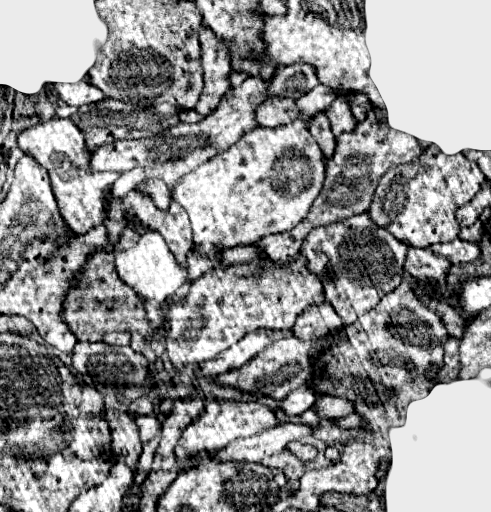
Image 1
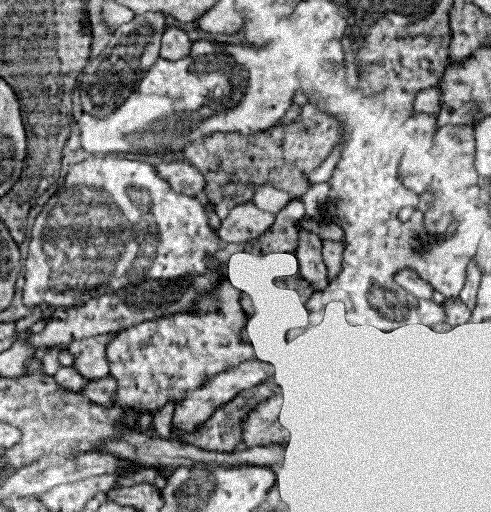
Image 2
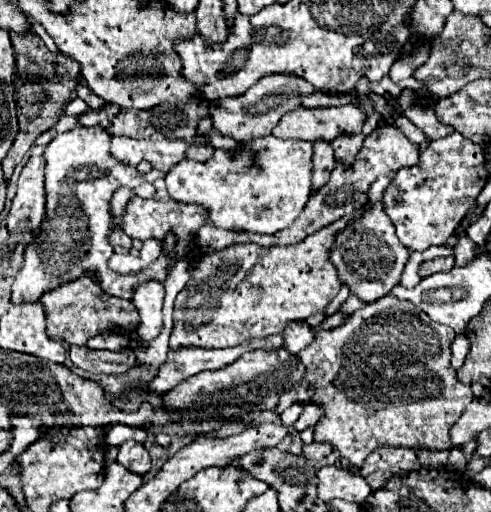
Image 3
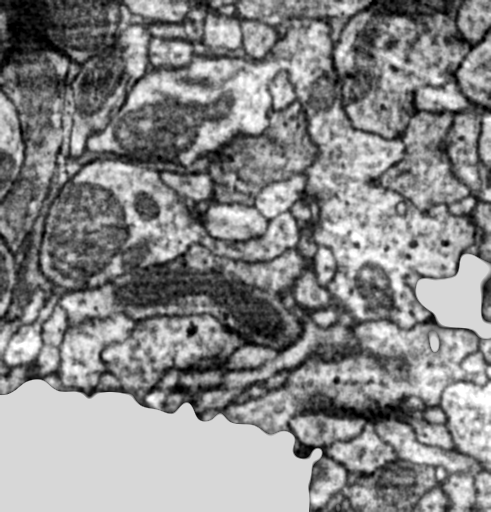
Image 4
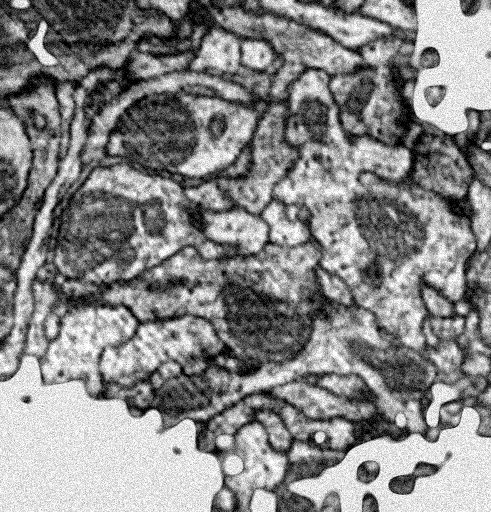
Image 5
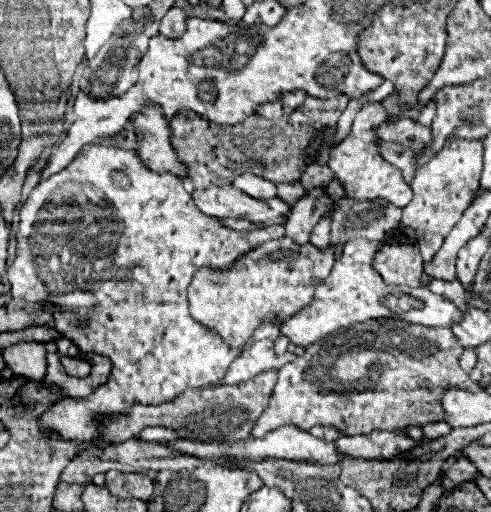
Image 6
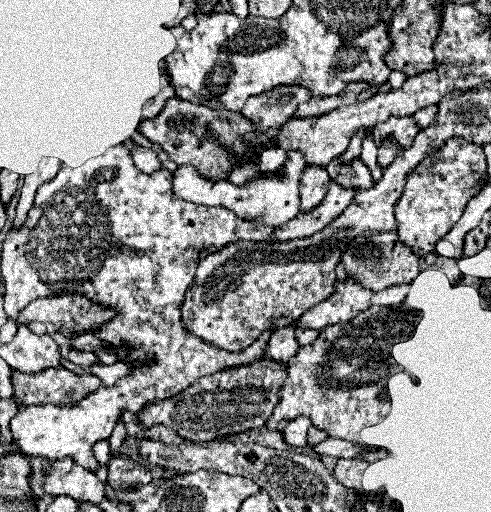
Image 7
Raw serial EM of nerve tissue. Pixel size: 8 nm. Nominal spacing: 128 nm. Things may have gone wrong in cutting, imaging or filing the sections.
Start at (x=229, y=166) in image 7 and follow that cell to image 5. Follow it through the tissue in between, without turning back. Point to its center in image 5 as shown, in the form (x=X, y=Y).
(x=272, y=157)

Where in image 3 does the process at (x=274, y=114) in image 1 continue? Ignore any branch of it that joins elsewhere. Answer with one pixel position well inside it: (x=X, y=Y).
(x=313, y=124)

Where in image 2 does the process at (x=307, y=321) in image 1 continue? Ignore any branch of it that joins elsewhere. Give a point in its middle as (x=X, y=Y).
(x=196, y=408)

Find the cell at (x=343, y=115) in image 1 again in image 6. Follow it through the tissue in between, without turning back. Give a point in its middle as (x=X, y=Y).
(x=337, y=192)

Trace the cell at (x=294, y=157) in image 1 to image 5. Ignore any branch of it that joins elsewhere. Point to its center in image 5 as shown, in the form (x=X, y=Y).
(x=239, y=228)

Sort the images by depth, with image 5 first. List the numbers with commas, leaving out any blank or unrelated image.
5, 4, 2, 6, 7, 3, 1

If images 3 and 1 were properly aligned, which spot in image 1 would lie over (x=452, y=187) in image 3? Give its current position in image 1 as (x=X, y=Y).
(x=452, y=187)

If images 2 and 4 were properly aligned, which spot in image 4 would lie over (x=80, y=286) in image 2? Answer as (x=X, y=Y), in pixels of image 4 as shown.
(x=75, y=281)

